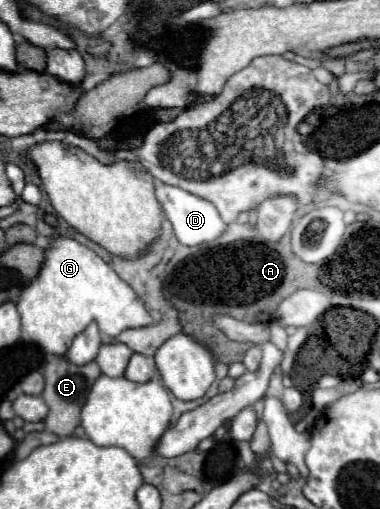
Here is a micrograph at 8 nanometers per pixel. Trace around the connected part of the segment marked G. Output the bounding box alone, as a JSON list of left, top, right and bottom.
[17,237,159,355]

